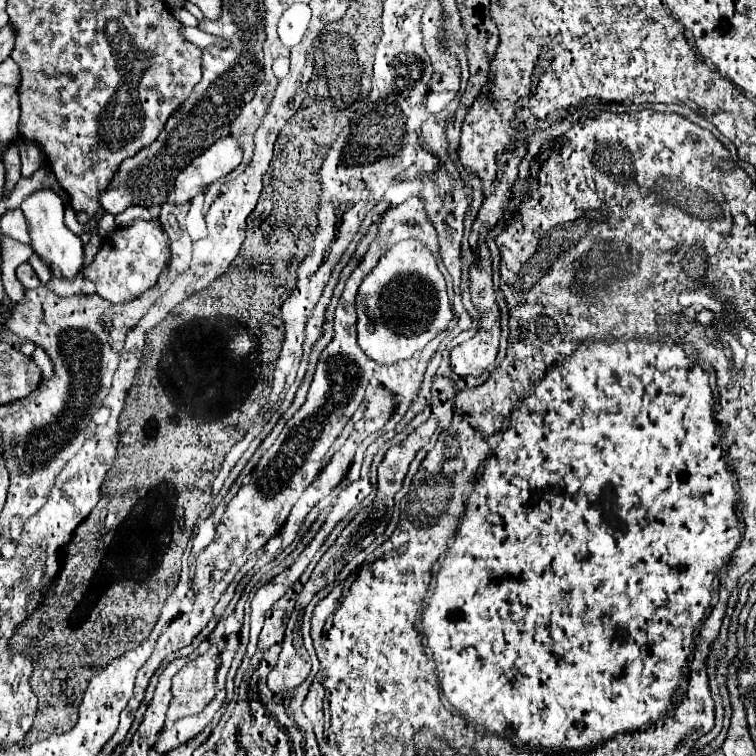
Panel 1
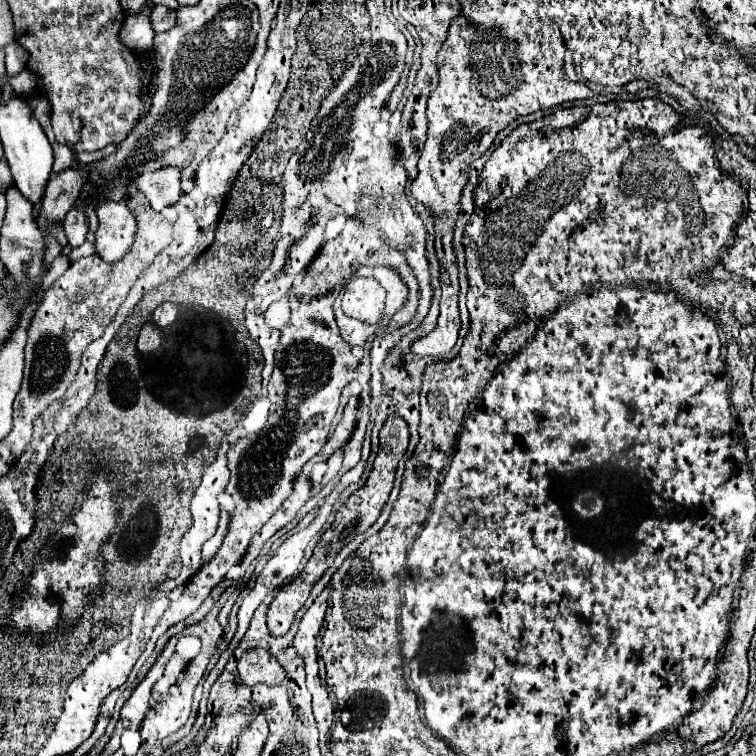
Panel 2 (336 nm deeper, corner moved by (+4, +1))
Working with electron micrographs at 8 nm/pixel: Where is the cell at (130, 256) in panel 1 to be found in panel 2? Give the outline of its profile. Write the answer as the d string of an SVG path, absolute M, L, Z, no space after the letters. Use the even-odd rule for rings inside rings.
M124 200L102 202L96 212L100 218L100 226L96 230L96 254L108 264L118 262L130 252L136 240L136 218Z

